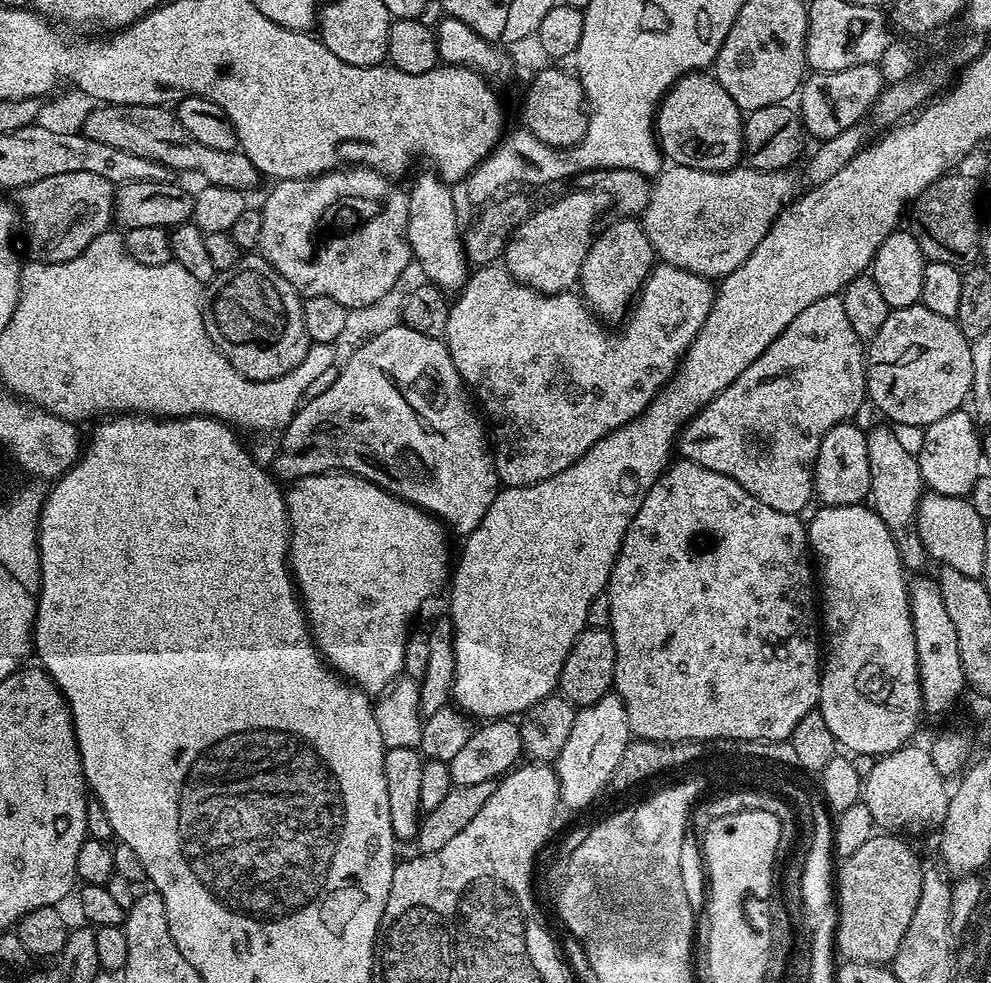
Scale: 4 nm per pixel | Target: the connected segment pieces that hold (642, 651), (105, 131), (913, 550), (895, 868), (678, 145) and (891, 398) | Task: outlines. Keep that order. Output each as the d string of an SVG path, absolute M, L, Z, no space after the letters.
M680 458L669 463L664 473L654 482L654 486L650 486L638 514L634 514L626 530L626 538L612 567L606 589L610 602L610 631L614 638L616 655L612 682L615 695L620 696L626 706L628 731L635 739L658 742L787 741L794 726L798 726L798 722L802 722L806 714L817 711L820 703L822 636L817 628L818 608L814 601L818 592L814 587L814 564L810 559L808 529L805 521L800 519L799 515L766 506L766 502L754 498L754 494L738 486L734 478L718 474L714 470L706 470L706 466L698 466L693 460Z
M103 104L86 118L82 134L86 138L94 138L94 142L106 142L106 146L118 146L118 150L126 150L130 154L138 154L138 158L158 162L173 173L197 172L201 181L214 186L226 186L247 193L248 188L262 180L254 162L250 162L250 158L246 158L243 152L213 150L211 146L202 146L202 142L190 135L182 122L178 122L175 111L168 106Z
M886 424L870 428L867 431L867 450L869 451L871 490L869 497L872 507L891 530L895 544L898 546L899 558L905 569L912 574L920 574L930 557L925 549L921 536L915 527L917 507L924 493L921 468L917 464L916 455L908 450L896 436L893 427Z
M873 834L870 842L843 860L835 873L838 901L835 951L845 961L891 965L910 927L910 918L914 918L914 910L918 910L925 865L920 864L915 850L899 838L896 834Z
M707 71L692 72L677 80L656 109L656 139L661 153L672 164L690 166L707 172L729 172L741 163L744 150L744 126L740 107L726 94Z
M924 303L893 308L889 311L886 322L882 322L882 330L866 348L868 366L867 399L882 415L885 421L893 425L905 424L908 428L923 430L928 425L938 422L938 418L946 418L946 414L959 412L965 407L972 395L972 370L970 342L962 334L955 319L942 317L930 310Z

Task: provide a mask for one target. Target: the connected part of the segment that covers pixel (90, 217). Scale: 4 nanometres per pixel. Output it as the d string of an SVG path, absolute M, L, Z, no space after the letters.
M54 174L54 178L42 178L42 182L26 185L15 196L15 207L32 235L31 259L42 264L78 258L94 238L109 231L114 224L114 186L102 174Z

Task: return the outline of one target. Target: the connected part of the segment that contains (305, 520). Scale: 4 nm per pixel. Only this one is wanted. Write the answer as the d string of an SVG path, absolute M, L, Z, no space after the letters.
M337 470L303 476L289 488L292 489L287 489L284 497L290 533L288 566L304 605L316 650L329 668L360 691L383 694L403 673L408 623L443 584L445 587L449 583L449 533L432 513L392 496L386 489L351 472Z

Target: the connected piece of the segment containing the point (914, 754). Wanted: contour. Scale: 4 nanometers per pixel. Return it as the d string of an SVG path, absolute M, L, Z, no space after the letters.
M907 744L877 759L873 770L865 776L861 787L861 801L869 807L879 829L886 832L920 830L939 827L949 809L949 788L945 777L932 762L927 747Z

